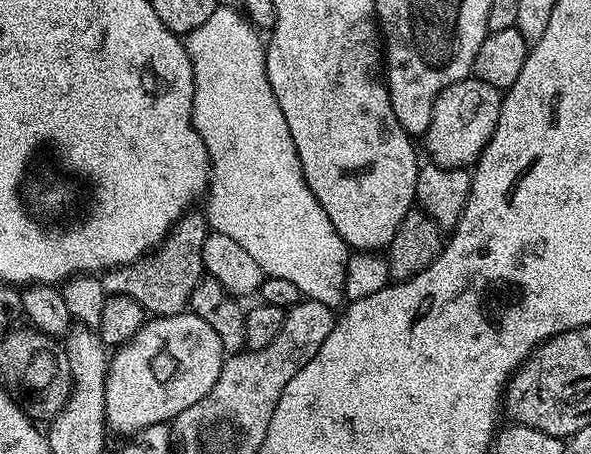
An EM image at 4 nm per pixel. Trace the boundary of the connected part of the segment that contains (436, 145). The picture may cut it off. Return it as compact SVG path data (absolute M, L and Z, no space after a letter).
M473 75L465 81L452 83L452 87L443 91L432 107L432 123L428 123L428 131L424 134L429 160L446 169L473 166L496 131L502 98L500 90Z

